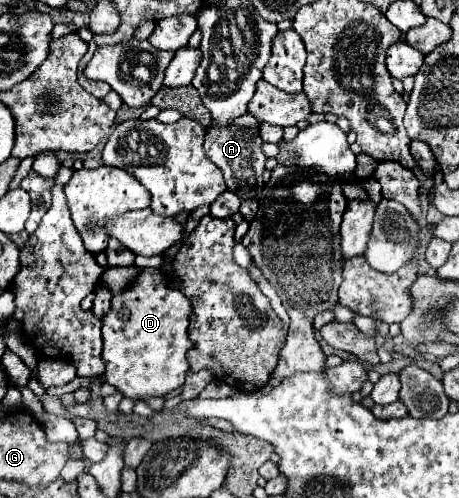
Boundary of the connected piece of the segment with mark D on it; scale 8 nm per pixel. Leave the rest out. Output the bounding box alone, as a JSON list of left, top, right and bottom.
[102,268,192,400]

